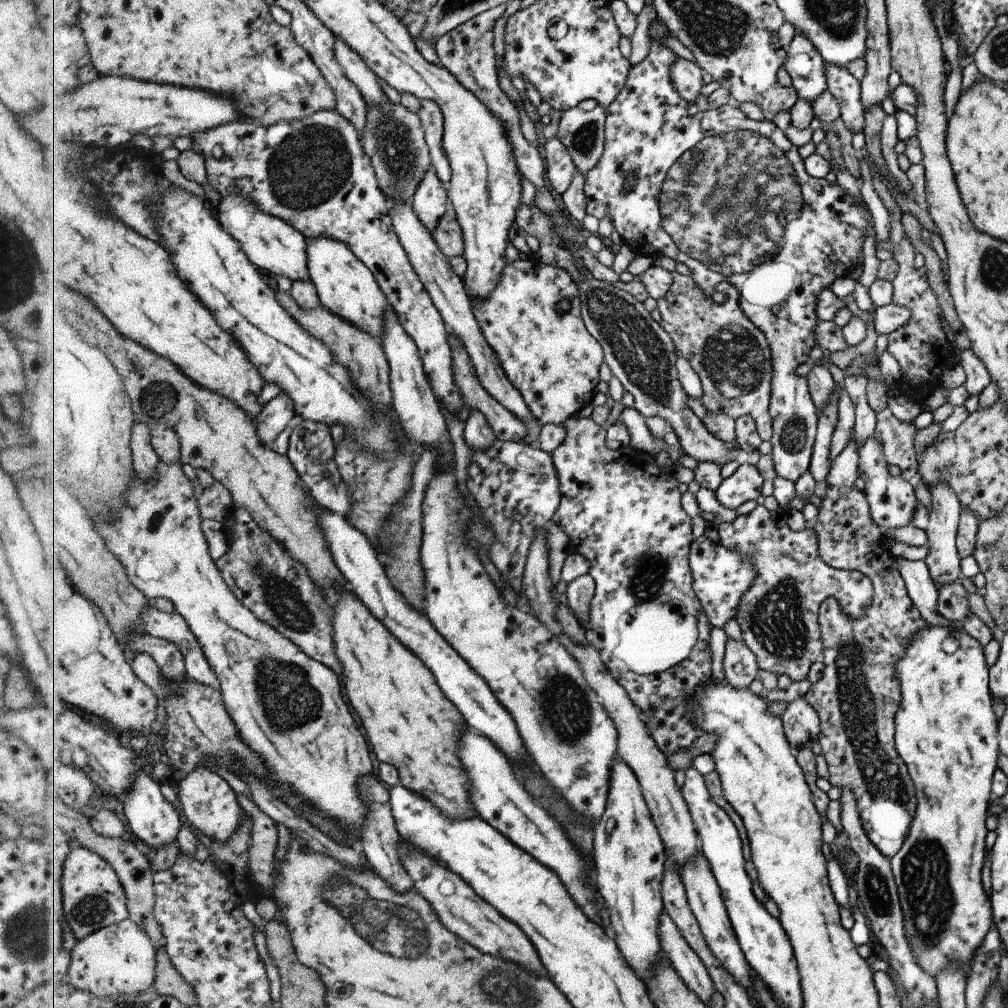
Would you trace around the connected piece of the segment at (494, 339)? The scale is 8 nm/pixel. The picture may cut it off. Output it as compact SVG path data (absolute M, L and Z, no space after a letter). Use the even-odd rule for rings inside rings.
M533 257L528 260L510 262L504 268L502 282L488 298L474 298L474 312L484 330L486 342L492 344L496 354L502 360L502 366L508 378L516 388L522 391L525 400L530 404L532 412L546 426L551 423L563 424L584 411L594 402L594 396L599 391L601 369L606 363L606 354L602 342L592 336L583 316L582 293L576 275L557 265L548 265ZM568 298L572 302L572 310L560 312L560 302Z

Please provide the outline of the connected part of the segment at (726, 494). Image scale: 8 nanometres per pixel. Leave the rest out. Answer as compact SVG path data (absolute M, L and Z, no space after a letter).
M751 464L740 465L717 491L720 502L727 508L737 509L746 502L763 496L765 479L760 468Z

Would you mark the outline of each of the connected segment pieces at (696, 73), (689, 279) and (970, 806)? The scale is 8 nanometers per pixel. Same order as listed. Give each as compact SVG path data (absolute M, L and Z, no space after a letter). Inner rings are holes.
M686 58L680 59L672 68L676 88L691 104L695 103L698 96L702 96L702 88L706 86L704 72L697 62L690 62Z
M677 271L674 274L675 285L660 304L661 324L672 334L678 353L688 357L700 374L705 388L703 404L709 411L728 414L736 421L742 416L756 418L764 441L772 441L775 436L775 420L771 414L775 357L767 334L744 312L740 290L730 280L718 288L728 294L728 302L718 304L711 292L700 288L691 275L684 276Z
M928 624L926 628L920 628L920 632L916 632L910 638L910 644L906 646L904 656L894 662L894 674L896 674L896 680L898 680L898 686L900 686L901 696L900 706L898 706L896 716L894 716L895 748L901 760L906 764L909 776L912 778L917 797L917 808L914 820L910 825L908 837L905 839L900 851L890 859L890 865L904 914L904 930L906 930L906 938L910 942L910 950L914 954L916 964L926 972L926 975L934 978L946 964L962 964L962 968L967 970L969 964L972 963L972 958L976 955L976 948L980 947L988 928L992 927L992 908L982 886L981 871L985 862L986 834L989 832L986 828L986 814L988 814L990 800L994 797L991 793L991 785L1000 756L999 719L993 710L993 697L989 690L989 667L986 664L982 644L965 631L956 630L954 626L932 626L932 624ZM952 635L960 642L960 648L954 654L946 654L942 650L942 642Z

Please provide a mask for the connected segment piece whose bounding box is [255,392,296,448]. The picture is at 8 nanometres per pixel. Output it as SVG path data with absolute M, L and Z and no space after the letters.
M283 392L266 404L264 413L258 416L257 427L260 438L268 448L272 448L275 440L288 428L292 418L296 416L296 404L288 392Z

